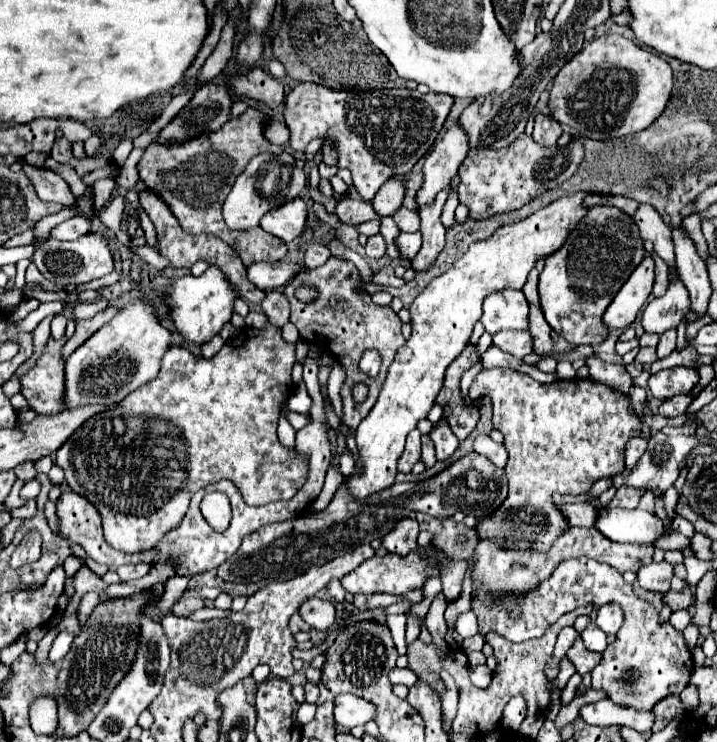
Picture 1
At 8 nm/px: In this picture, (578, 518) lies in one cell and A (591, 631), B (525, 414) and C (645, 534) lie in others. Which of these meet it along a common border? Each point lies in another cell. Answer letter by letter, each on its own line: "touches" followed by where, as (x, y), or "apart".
A: apart
B: touches (565, 515)
C: touches (597, 517)

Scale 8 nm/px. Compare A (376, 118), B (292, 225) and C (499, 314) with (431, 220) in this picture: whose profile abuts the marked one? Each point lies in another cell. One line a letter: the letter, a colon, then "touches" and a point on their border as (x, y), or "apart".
A: apart
B: apart
C: apart

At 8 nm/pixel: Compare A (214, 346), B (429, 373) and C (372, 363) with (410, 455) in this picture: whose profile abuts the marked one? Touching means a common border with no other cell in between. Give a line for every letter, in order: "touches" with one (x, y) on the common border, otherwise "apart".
A: apart
B: touches (404, 448)
C: apart

